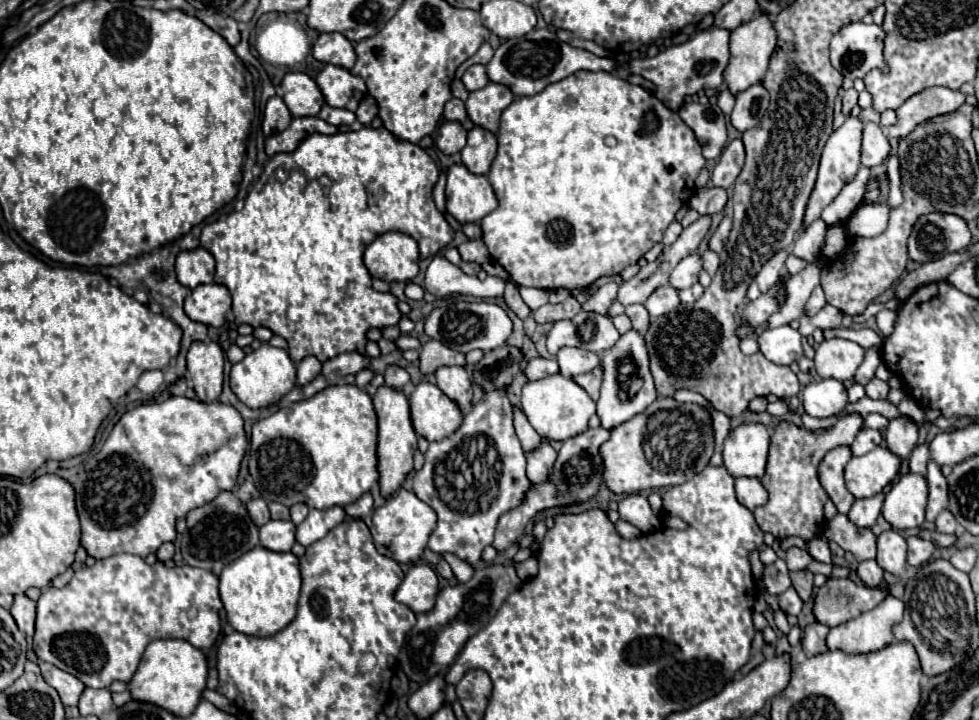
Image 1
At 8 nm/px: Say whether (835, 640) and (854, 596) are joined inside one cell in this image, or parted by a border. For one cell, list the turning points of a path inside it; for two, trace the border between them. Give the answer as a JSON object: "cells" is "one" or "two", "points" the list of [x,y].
{"cells":"two","points":[[829,629],[834,629],[834,626],[842,625],[858,617],[861,613],[874,609],[888,595]]}

